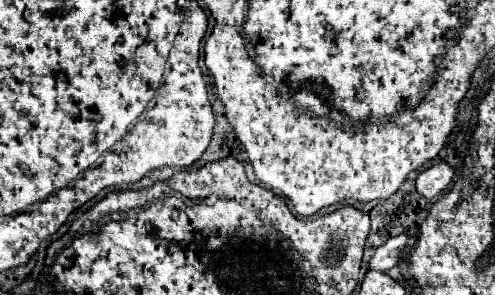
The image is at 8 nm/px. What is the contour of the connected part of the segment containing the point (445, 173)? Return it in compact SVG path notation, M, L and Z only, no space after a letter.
M437 163L437 165L429 167L427 171L419 173L419 177L415 181L415 189L425 199L433 199L433 197L443 193L451 185L453 175L455 173L447 163Z

